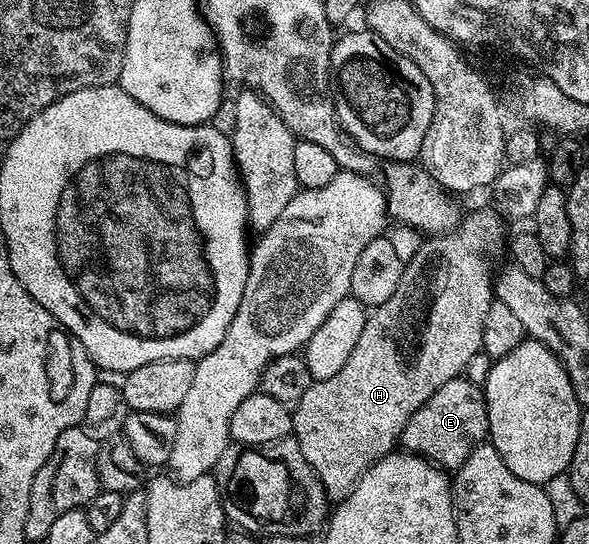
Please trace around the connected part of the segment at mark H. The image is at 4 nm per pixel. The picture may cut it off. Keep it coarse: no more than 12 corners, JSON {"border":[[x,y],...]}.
{"border":[[506,232],[421,243],[292,432],[329,497],[481,351]]}

